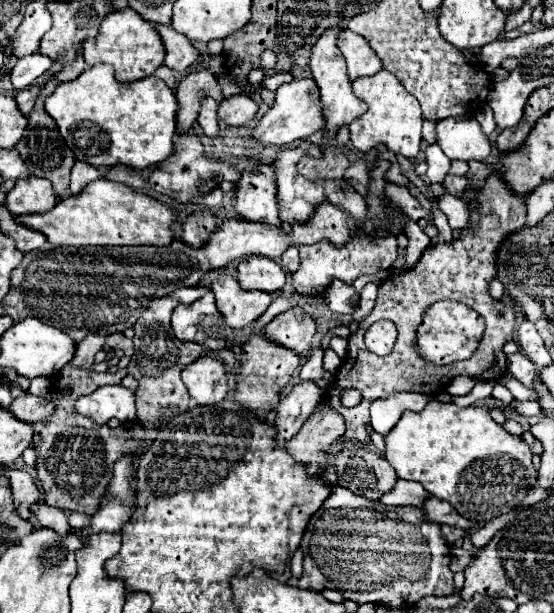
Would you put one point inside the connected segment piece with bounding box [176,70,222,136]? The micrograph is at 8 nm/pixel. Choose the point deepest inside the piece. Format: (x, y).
(196, 85)

